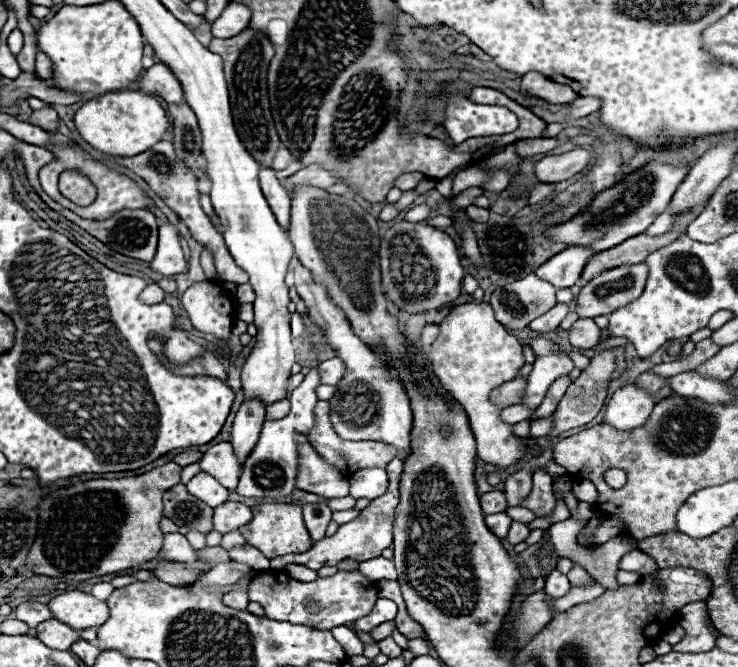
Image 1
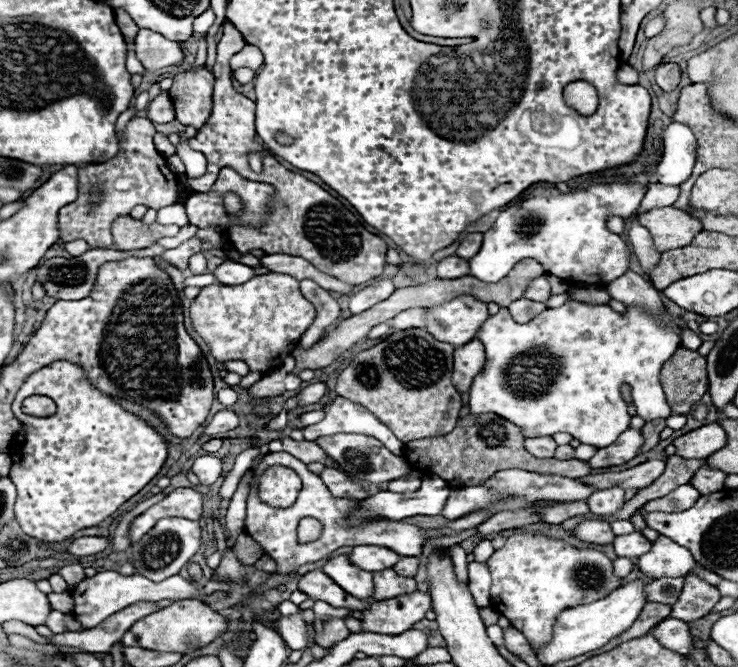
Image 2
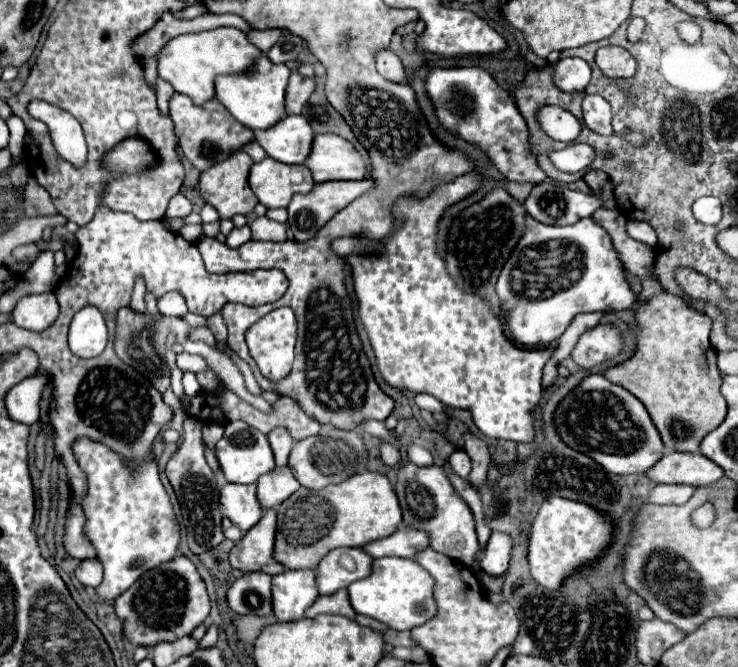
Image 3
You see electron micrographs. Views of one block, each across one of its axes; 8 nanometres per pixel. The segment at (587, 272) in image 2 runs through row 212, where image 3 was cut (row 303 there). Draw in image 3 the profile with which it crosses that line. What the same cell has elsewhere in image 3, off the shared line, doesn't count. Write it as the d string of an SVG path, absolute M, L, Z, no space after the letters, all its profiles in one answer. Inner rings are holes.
M526 214L526 230L502 266L496 294L510 338L524 348L552 344L576 314L624 310L636 304L608 232L592 218L572 226L548 226Z

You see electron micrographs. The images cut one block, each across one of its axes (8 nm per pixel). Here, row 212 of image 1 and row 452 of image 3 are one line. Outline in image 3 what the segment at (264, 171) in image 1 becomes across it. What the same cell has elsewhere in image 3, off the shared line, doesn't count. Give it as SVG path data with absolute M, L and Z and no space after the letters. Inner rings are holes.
M274 428L268 434L268 440L270 440L270 446L274 450L276 464L278 466L284 466L288 462L288 456L290 456L290 450L292 450L292 444L294 444L294 438L290 436L290 432L286 428Z

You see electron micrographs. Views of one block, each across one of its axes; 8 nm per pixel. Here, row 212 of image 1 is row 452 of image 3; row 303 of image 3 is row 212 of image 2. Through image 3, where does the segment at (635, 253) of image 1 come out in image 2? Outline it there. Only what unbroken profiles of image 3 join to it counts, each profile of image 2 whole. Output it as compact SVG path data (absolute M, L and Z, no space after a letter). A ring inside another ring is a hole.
M672 206L638 214L638 222L650 230L654 248L658 252L682 248L684 244L692 242L692 236L696 236L696 232L702 232L698 218L692 218L690 214Z

